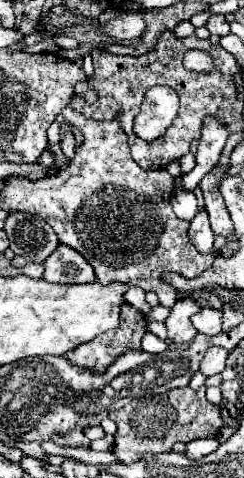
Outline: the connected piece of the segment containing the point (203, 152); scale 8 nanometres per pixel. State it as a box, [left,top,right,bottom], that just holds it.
[178,119,228,191]

